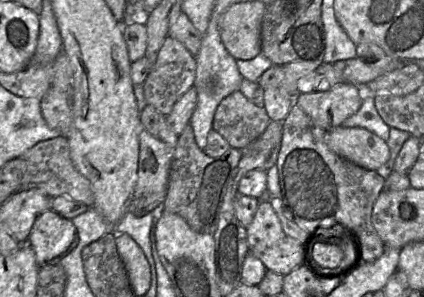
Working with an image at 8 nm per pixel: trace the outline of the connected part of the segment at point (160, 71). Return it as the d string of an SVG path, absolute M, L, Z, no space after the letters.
M168 35L143 84L146 103L154 106L163 116L167 116L174 104L194 85L195 76L195 56L180 41Z

